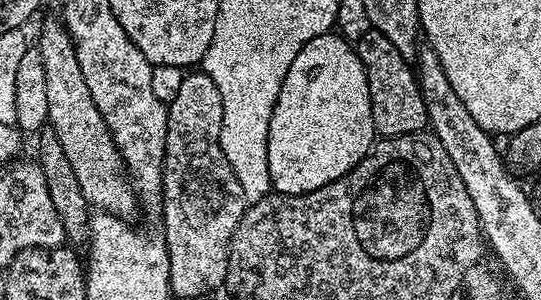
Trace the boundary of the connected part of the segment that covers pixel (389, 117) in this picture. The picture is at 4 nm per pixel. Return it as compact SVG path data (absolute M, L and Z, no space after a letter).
M372 27L356 38L355 48L359 59L365 64L374 130L382 138L422 132L429 124L429 116L414 66L405 61L399 51L395 51L395 43L391 43L387 35Z

